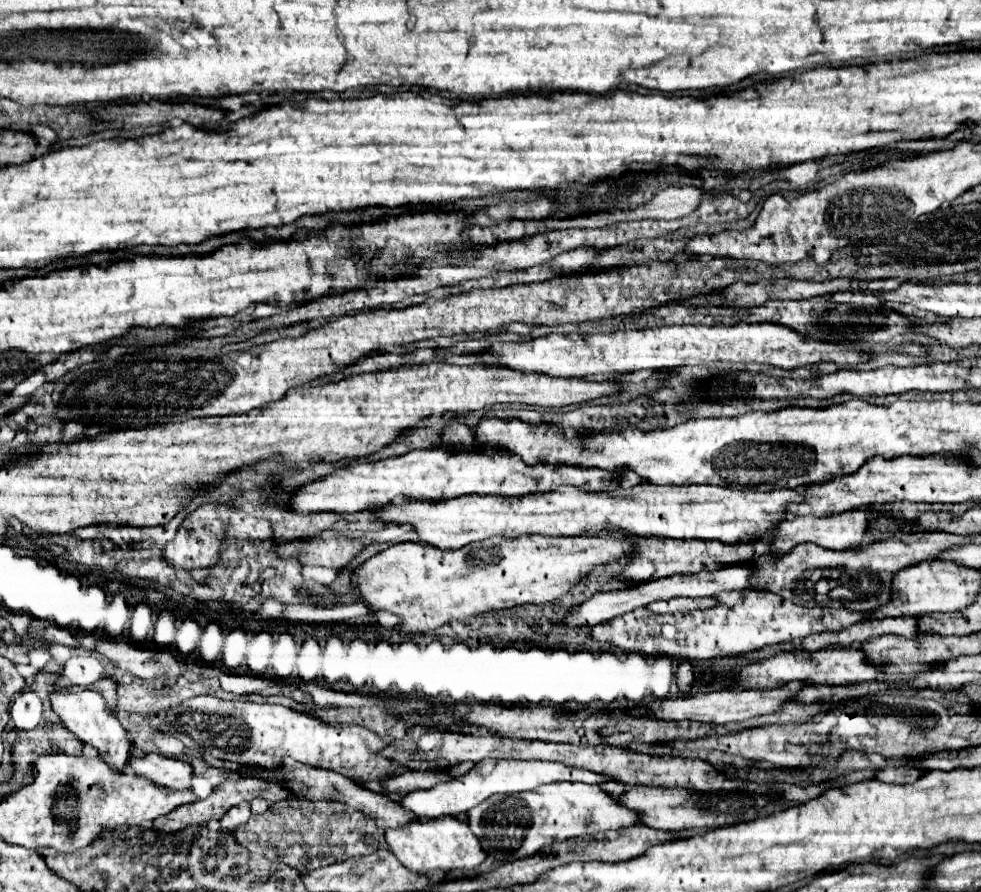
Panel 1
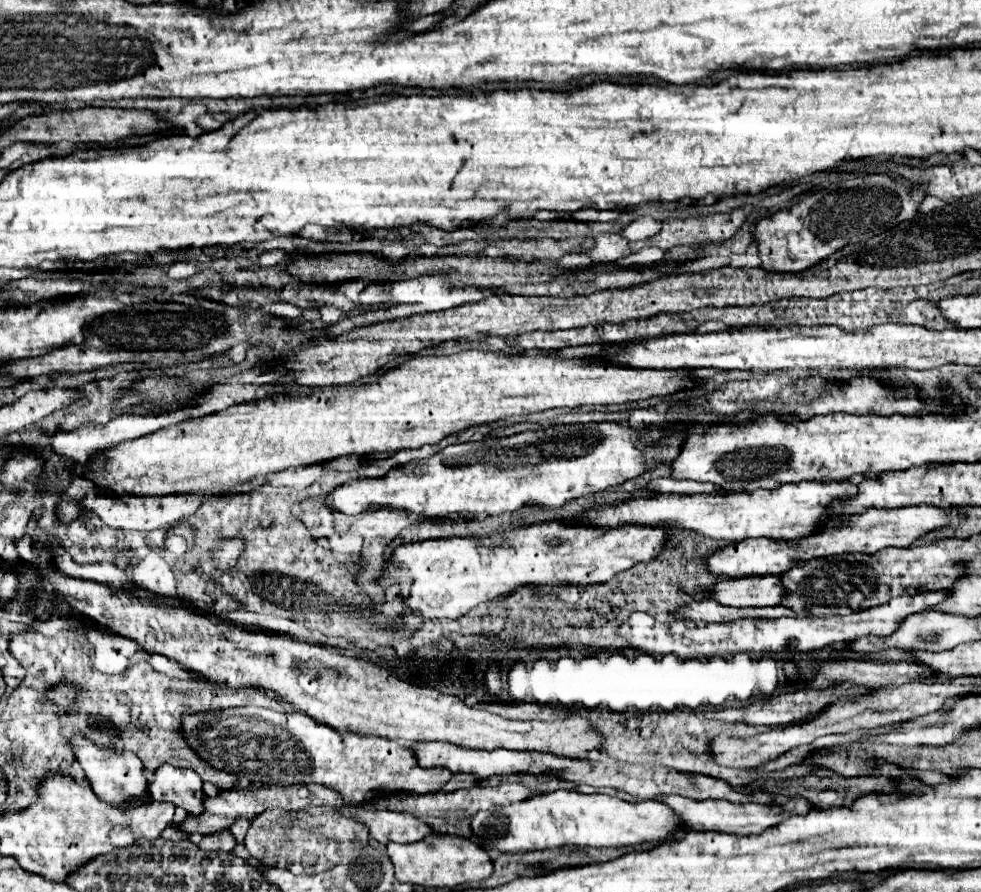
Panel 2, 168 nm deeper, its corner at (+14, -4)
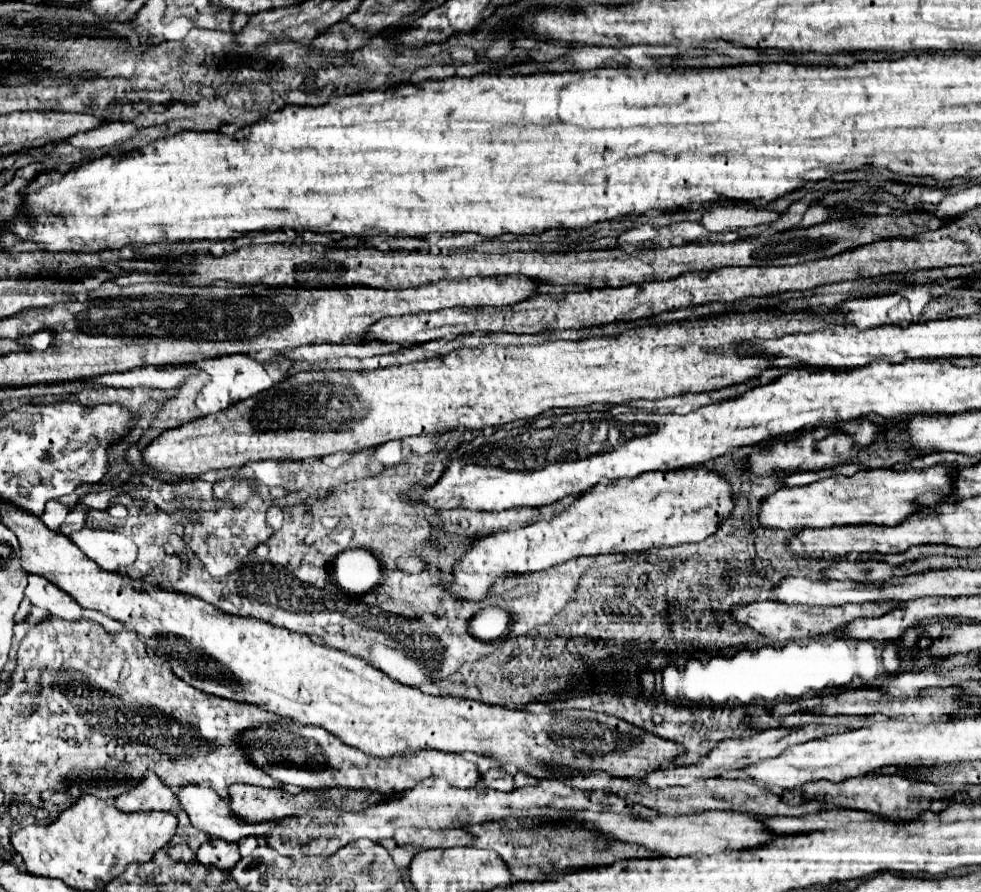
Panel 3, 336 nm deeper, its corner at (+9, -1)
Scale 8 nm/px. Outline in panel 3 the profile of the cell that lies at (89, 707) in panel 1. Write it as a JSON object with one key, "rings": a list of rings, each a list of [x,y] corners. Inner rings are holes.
{"rings":[[[147,775],[147,779],[143,783],[133,787],[129,793],[119,795],[115,801],[115,807],[125,813],[135,813],[135,811],[177,813],[179,799],[155,775]]]}

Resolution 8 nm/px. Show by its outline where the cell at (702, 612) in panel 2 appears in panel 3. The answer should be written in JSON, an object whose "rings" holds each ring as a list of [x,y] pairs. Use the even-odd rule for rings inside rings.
{"rings":[[[889,601],[889,603],[865,603],[865,605],[841,605],[841,607],[809,607],[809,605],[785,605],[785,603],[751,603],[745,607],[735,607],[731,611],[731,617],[737,619],[743,625],[749,625],[751,629],[759,631],[761,635],[777,641],[793,641],[801,637],[817,637],[817,635],[829,635],[837,629],[847,627],[851,619],[857,617],[881,617],[885,613],[891,613],[899,609],[901,605]]]}

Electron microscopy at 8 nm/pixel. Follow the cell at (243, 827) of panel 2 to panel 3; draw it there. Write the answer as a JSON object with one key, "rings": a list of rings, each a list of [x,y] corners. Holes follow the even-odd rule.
{"rings":[[[246,837],[239,842],[239,853],[242,858],[248,857],[257,848],[258,842],[256,837]]]}

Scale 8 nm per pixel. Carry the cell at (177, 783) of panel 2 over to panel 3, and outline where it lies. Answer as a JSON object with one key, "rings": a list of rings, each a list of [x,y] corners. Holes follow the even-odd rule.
{"rings":[[[201,785],[181,787],[177,799],[197,829],[205,831],[207,835],[211,835],[215,839],[223,839],[229,843],[237,843],[243,837],[269,837],[273,827],[275,827],[275,823],[271,823],[271,821],[267,821],[267,823],[243,823],[243,819],[235,819],[235,815],[231,815],[229,803],[225,799],[221,799],[211,787],[201,787]]]}

